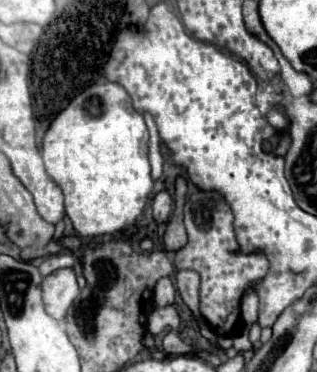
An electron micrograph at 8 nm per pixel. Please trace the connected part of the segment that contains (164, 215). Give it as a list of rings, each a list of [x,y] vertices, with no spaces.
[[[168,191],[156,193],[154,203],[152,203],[152,211],[154,211],[154,219],[158,223],[166,223],[168,221],[170,211],[172,211],[172,197],[168,195]]]

